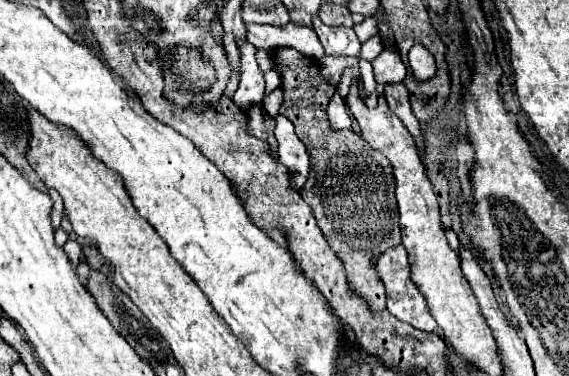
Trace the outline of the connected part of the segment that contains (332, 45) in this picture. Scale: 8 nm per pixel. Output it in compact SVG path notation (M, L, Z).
M314 18L314 30L330 56L358 56L360 42L352 28L332 28L322 24L320 18Z

